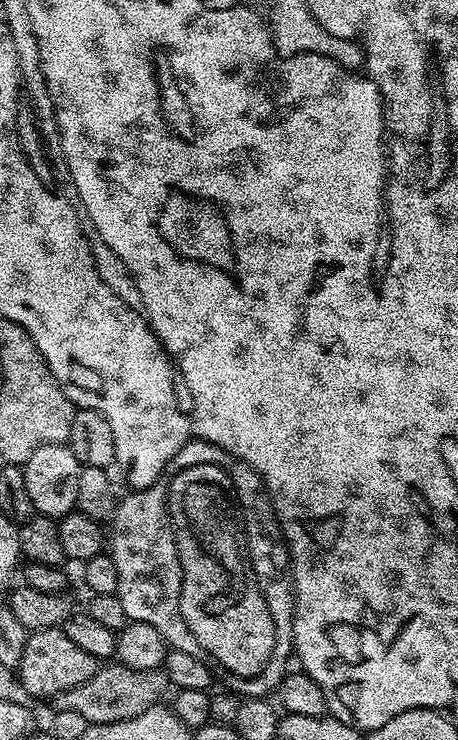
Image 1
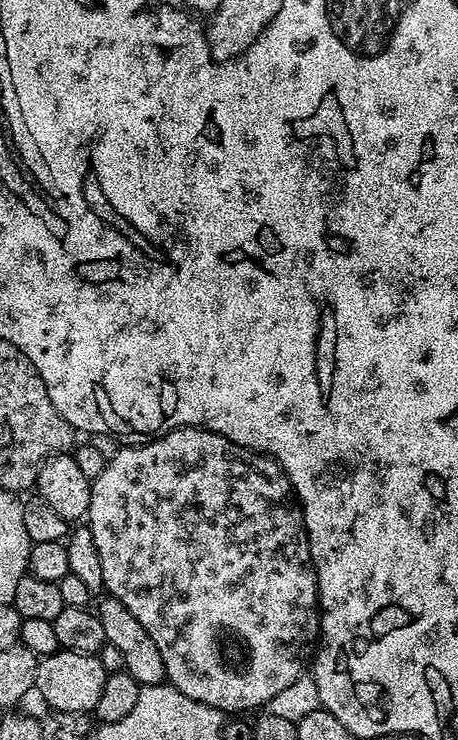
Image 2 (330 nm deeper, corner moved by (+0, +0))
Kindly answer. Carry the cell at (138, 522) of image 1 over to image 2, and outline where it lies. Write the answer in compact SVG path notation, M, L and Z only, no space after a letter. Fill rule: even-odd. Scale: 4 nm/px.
M176 428L146 444L133 443L131 447L121 447L120 452L105 463L102 474L91 481L92 493L86 526L94 538L98 558L102 561L102 578L107 595L118 598L118 602L122 602L122 606L126 606L126 610L130 610L130 614L142 622L146 634L154 638L158 654L162 654L167 683L186 694L186 698L194 698L194 702L202 702L225 714L248 714L244 712L251 708L263 709L270 698L275 698L280 691L286 690L286 686L290 686L290 682L305 675L320 634L316 567L304 529L304 513L300 510L292 485L288 483L288 475L271 456L231 444L225 436L208 432L205 428ZM220 631L233 632L238 639L244 640L244 648L248 651L248 672L235 672L224 661L224 656L220 653Z

